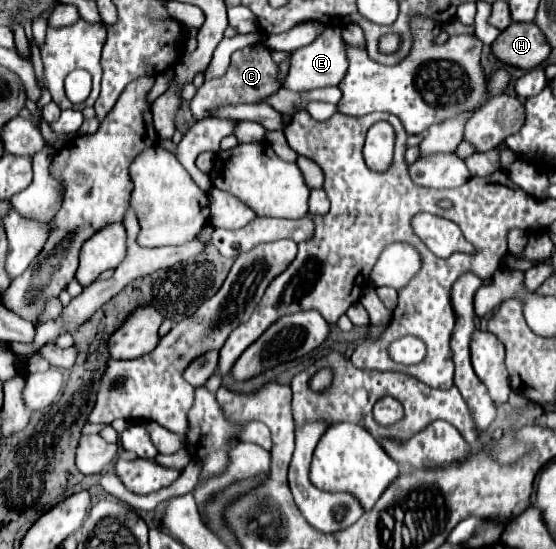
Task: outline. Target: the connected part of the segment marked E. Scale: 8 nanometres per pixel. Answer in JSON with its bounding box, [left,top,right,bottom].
[283,28,347,92]

